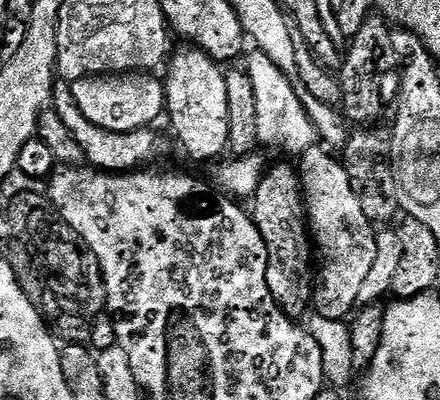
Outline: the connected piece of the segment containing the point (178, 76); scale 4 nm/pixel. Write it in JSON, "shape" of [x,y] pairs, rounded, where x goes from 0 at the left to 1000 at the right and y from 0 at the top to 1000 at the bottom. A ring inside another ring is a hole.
{"shape":[[[427,125],[395,138],[382,153],[384,193],[373,193],[380,300],[393,308],[393,330],[420,380],[439,400],[484,400],[511,390],[518,365],[516,210],[495,153],[466,130]]]}

